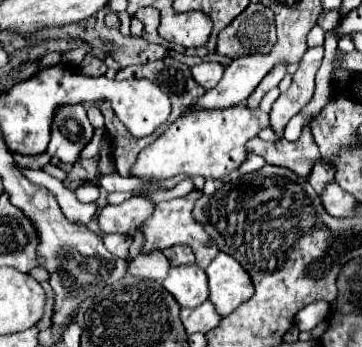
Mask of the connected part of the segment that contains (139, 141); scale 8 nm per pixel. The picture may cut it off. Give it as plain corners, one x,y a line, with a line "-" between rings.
100,102
100,110
102,110
102,116
106,120
106,130
108,130
110,138
112,138
112,144
114,144
116,170
118,170
120,176
130,176
130,164
134,164
134,160
138,158
138,154
140,154
140,150
144,146
148,146
150,142
154,142
158,138
158,132
154,132
154,134
150,134
146,138
134,138
120,124
114,110
108,108
108,102

